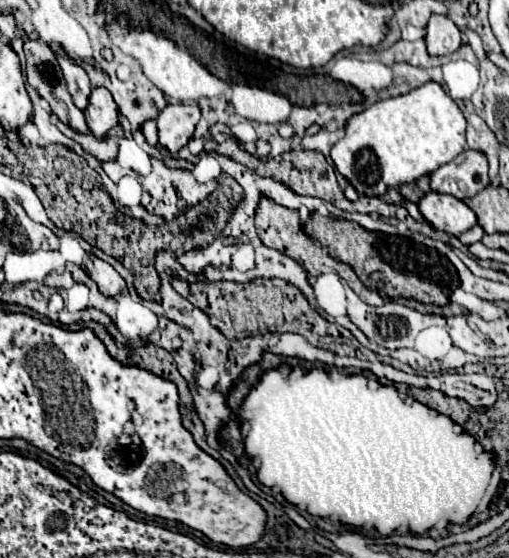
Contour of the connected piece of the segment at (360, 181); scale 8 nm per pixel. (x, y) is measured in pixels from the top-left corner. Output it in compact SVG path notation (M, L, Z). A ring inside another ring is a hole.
M426 82L420 88L410 90L408 94L378 100L366 110L350 116L346 122L344 138L332 146L332 162L338 172L352 182L358 194L382 196L388 186L414 182L422 174L432 174L438 166L454 160L466 148L464 130L466 118L458 104L446 94L446 90L438 82Z

